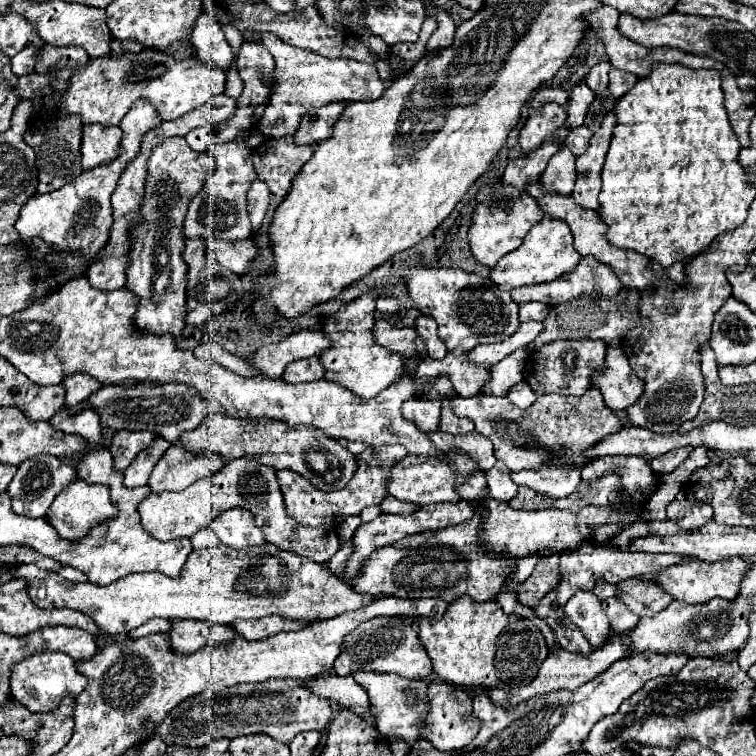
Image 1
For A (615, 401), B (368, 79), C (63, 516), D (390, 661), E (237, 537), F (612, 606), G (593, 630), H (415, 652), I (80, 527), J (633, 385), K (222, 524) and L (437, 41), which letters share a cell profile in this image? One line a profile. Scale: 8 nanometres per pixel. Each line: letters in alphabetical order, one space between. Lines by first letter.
A J
B
C I
D H
E K
F
G
L

